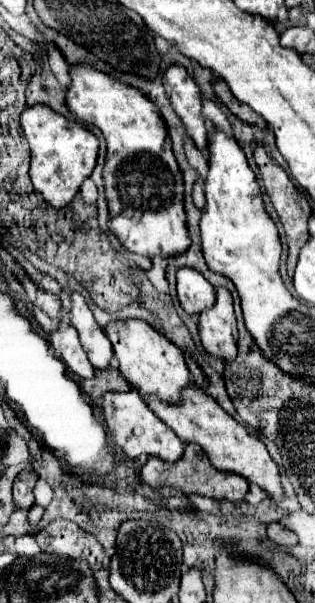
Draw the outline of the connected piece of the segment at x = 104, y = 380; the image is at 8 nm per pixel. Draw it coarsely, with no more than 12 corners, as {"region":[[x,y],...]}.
{"region":[[108,367],[80,379],[82,391],[128,391],[128,381]]}

